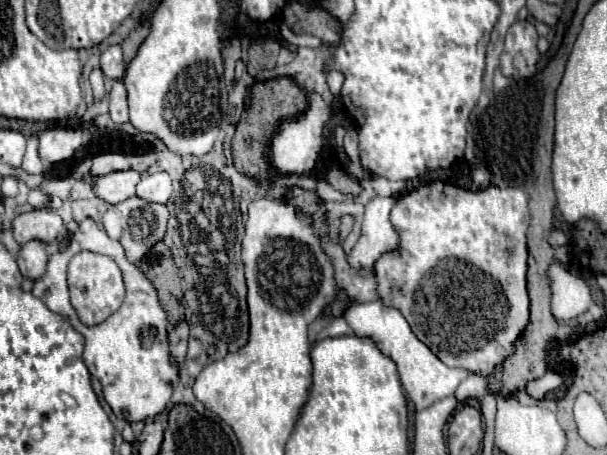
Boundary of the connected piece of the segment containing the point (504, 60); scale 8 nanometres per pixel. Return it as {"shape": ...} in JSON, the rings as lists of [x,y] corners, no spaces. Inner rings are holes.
{"shape":[[[517,21],[509,27],[505,49],[501,53],[501,73],[505,77],[527,79],[537,73],[539,49],[537,31],[529,21]]]}

